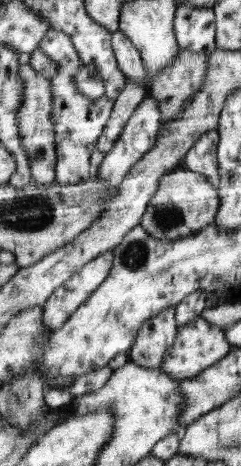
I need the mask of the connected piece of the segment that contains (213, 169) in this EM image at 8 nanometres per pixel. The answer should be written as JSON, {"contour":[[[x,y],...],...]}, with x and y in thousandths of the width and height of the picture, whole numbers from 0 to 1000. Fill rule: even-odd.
{"contour":[[[900,279],[859,281],[768,333],[755,361],[805,365],[813,371],[842,371],[867,380],[867,388],[905,401],[917,386],[909,373],[909,350],[900,343],[900,315],[909,285]]]}

